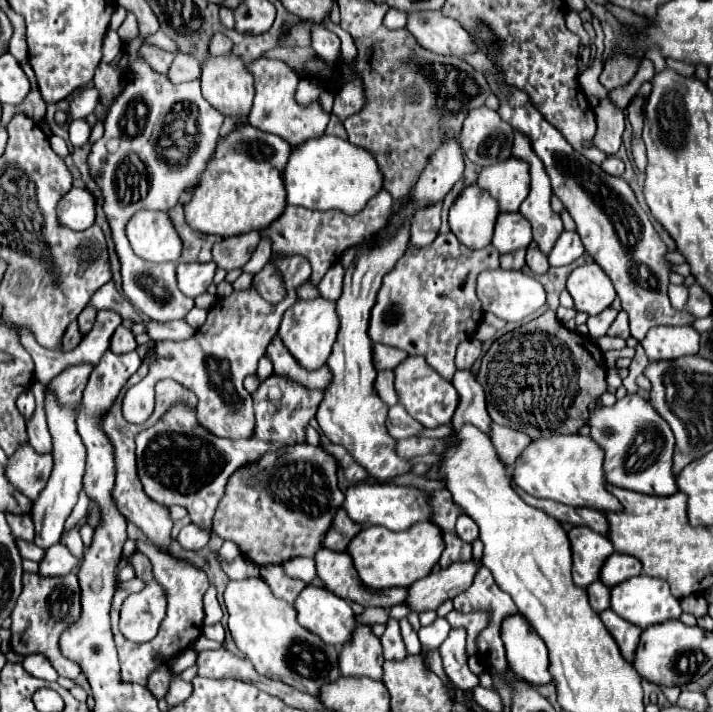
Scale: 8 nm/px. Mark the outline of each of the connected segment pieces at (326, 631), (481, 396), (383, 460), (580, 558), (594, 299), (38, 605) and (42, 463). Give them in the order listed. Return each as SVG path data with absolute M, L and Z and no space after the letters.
M307 585L295 601L295 611L303 627L335 647L345 645L357 625L349 601L333 595L325 587Z
M457 369L453 375L453 385L459 393L459 409L455 411L451 423L453 429L459 429L463 423L473 423L475 427L483 429L483 433L489 433L491 417L485 409L485 391L471 369Z
M403 229L403 233L395 233L391 241L379 241L383 249L375 249L375 253L359 253L359 257L355 257L355 265L351 265L351 273L345 273L343 295L337 301L337 317L341 327L333 351L327 359L327 367L331 371L331 383L325 387L323 401L319 403L317 409L317 421L325 437L331 443L343 445L353 455L353 459L369 473L369 477L377 481L405 475L411 469L409 461L395 455L395 439L387 433L385 427L387 405L379 399L373 385L377 369L373 367L373 343L367 335L369 311L375 303L381 279L403 257L407 241L409 241L409 229Z
M573 527L569 539L573 551L573 583L585 589L599 579L603 563L615 549L605 535L583 527Z
M587 263L567 277L567 291L575 301L575 309L587 315L597 315L607 309L615 295L611 279L597 263Z
M23 573L23 591L11 613L13 619L11 649L23 657L31 653L41 653L51 661L51 665L61 677L75 679L81 673L81 669L79 665L67 661L59 653L59 635L75 619L79 619L79 609L81 609L81 601L79 601L77 575L69 573L67 577L39 577L35 573Z
M23 445L19 453L9 457L5 473L11 485L15 485L15 489L19 489L33 501L47 483L51 469L53 469L51 455L39 455L33 451L31 445Z

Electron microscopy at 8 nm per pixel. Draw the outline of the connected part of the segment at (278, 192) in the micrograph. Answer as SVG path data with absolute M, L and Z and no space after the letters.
M251 125L233 129L229 137L219 139L211 165L193 191L193 199L185 205L187 223L193 229L199 229L199 233L217 237L243 235L271 225L287 207L283 171L291 149L293 147L285 139Z

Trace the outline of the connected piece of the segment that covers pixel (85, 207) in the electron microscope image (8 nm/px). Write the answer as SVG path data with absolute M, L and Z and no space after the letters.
M71 189L57 205L59 225L71 231L85 231L95 221L95 199L87 189Z

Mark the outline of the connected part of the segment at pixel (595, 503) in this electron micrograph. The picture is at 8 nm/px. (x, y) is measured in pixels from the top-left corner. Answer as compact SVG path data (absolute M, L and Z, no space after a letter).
M551 435L533 439L513 465L513 483L533 497L553 499L571 507L619 511L619 501L605 489L603 449L585 435Z

